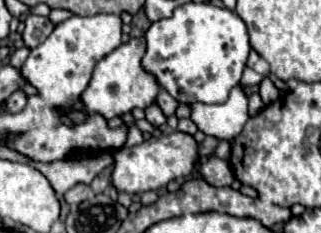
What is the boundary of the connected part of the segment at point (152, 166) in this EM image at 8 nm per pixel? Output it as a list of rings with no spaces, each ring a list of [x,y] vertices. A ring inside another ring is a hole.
[[[171,131],[169,135],[157,135],[141,145],[135,147],[121,147],[113,153],[115,167],[113,167],[113,185],[117,191],[125,191],[129,195],[143,193],[143,191],[157,191],[159,187],[165,187],[169,181],[187,177],[199,163],[199,145],[193,135],[183,131]]]

